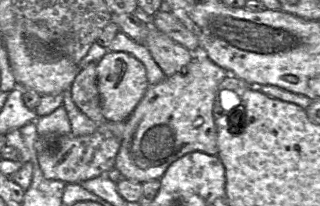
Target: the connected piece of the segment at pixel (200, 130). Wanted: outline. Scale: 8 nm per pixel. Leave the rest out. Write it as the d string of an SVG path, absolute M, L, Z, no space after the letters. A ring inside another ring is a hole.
M208 56L194 58L188 66L155 85L149 85L144 97L125 120L122 143L115 160L121 177L144 183L160 180L177 159L201 151L218 154L213 106L221 81L229 74Z

